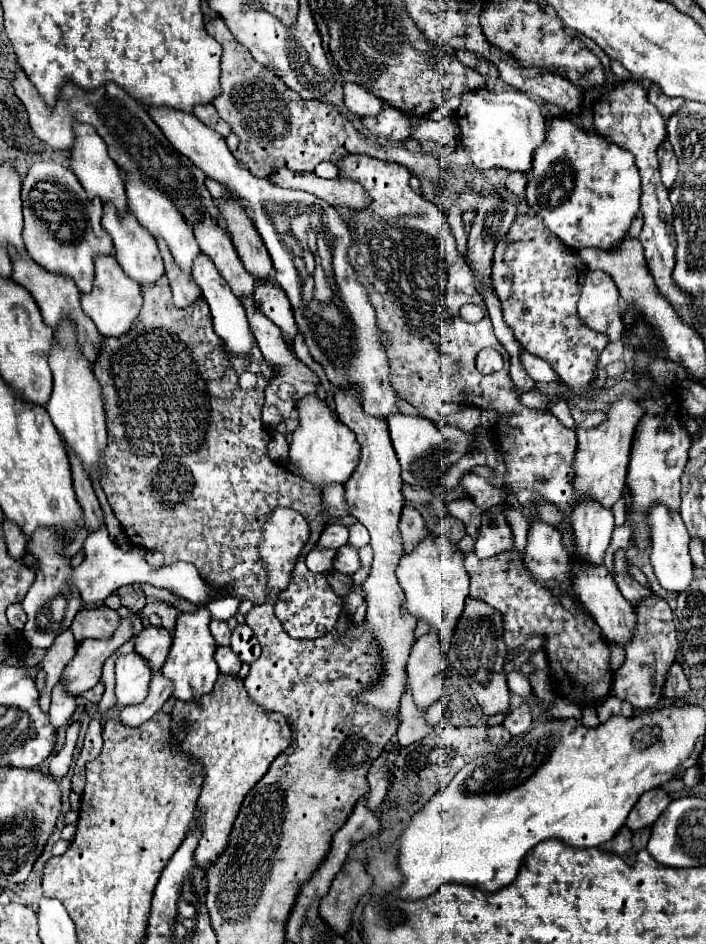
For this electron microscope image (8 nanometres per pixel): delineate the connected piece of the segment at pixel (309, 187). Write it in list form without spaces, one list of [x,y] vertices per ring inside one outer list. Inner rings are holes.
[[[280,168],[272,178],[272,184],[282,186],[282,188],[294,188],[294,190],[306,190],[310,194],[320,196],[332,206],[346,206],[354,212],[364,210],[370,206],[372,198],[364,190],[362,184],[350,178],[332,178],[332,180],[322,180],[314,172],[290,172]]]

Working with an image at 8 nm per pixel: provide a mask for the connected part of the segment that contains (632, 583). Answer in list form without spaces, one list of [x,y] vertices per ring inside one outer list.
[[[616,550],[616,554],[614,554],[614,566],[616,566],[616,578],[614,578],[614,580],[616,580],[622,596],[624,596],[632,606],[642,604],[642,600],[644,600],[646,596],[648,596],[648,598],[650,598],[650,596],[656,596],[650,588],[638,584],[634,578],[630,578],[630,576],[626,574],[628,562],[626,562],[626,558],[624,558],[624,550]]]

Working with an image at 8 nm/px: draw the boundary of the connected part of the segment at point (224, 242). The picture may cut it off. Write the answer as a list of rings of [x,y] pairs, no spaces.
[[[202,220],[202,224],[196,224],[194,228],[194,236],[198,240],[200,250],[214,262],[214,266],[218,268],[220,276],[228,282],[232,292],[238,298],[252,296],[256,280],[244,270],[236,248],[230,236],[224,232],[224,228],[214,224],[214,220]]]

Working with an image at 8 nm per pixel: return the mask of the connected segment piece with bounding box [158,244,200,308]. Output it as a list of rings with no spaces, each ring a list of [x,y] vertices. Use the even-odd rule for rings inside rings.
[[[158,244],[164,266],[166,266],[166,276],[170,280],[170,288],[172,288],[172,296],[174,296],[174,306],[176,308],[186,308],[190,304],[194,304],[200,296],[198,286],[192,282],[190,276],[182,276],[182,270],[174,264],[170,250],[166,248],[166,244]]]

